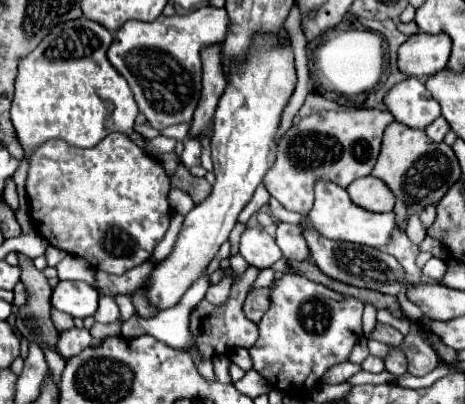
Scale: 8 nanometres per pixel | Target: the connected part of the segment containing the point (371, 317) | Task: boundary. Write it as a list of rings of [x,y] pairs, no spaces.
[[[365,305],[365,313],[363,313],[363,329],[365,329],[365,337],[369,337],[371,331],[375,329],[375,325],[377,325],[375,315],[377,315],[377,311],[375,311],[371,305]]]

